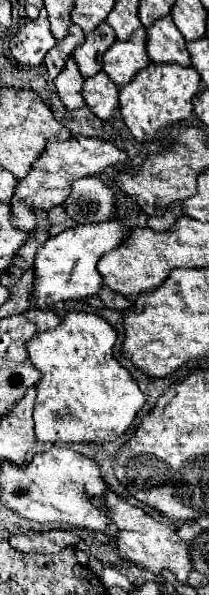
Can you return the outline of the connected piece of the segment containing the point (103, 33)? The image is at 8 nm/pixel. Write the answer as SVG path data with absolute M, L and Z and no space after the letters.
M101 23L95 31L87 33L87 41L73 51L75 63L83 77L93 77L103 69L103 55L115 41L115 31L107 23Z

